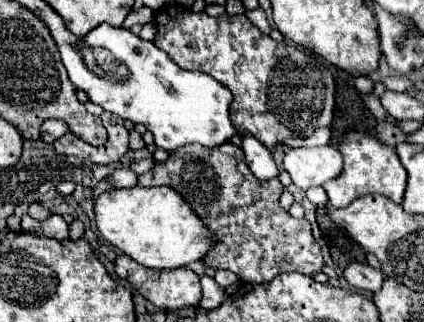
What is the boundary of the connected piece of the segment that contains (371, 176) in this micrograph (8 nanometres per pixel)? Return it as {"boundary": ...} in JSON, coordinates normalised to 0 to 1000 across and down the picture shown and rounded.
{"boundary":[[[823,407],[804,438],[800,469],[804,469],[804,481],[814,494],[814,519],[809,519],[809,531],[804,531],[804,543],[795,556],[771,562],[762,575],[767,593],[771,593],[781,643],[818,643],[833,618],[870,606],[870,599],[908,606],[908,612],[927,618],[941,637],[950,630],[955,575],[960,575],[960,531],[946,512],[946,500],[941,500],[927,457],[913,457],[913,450],[894,444],[875,419]]]}

